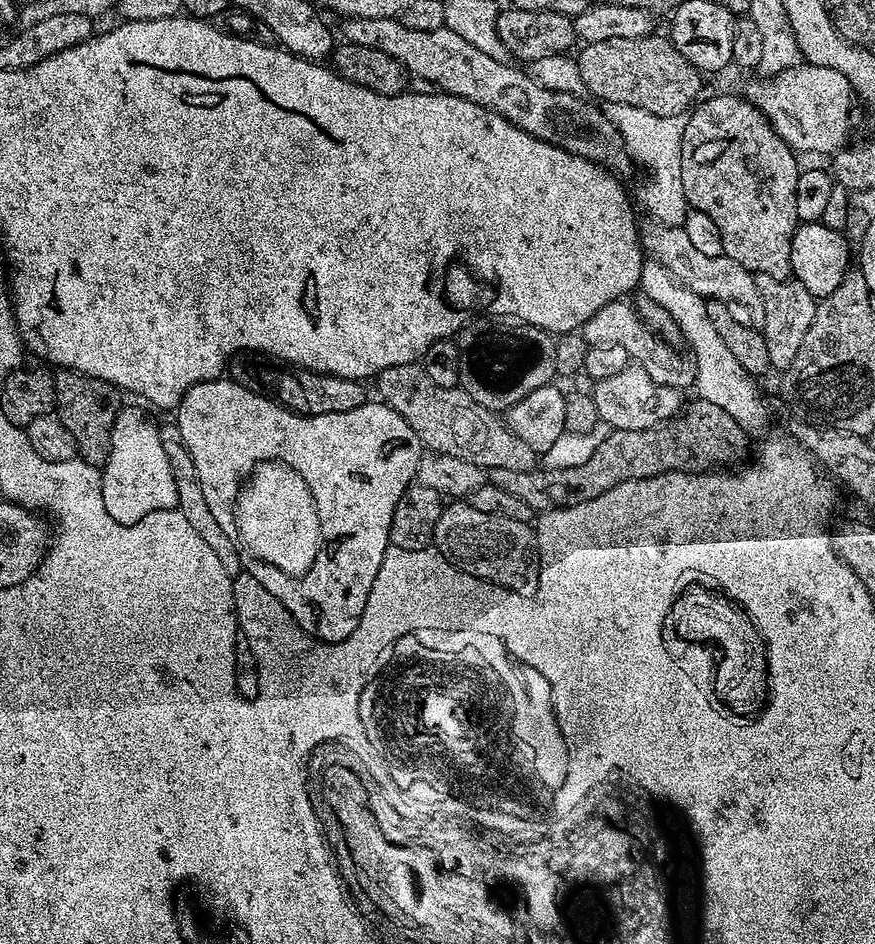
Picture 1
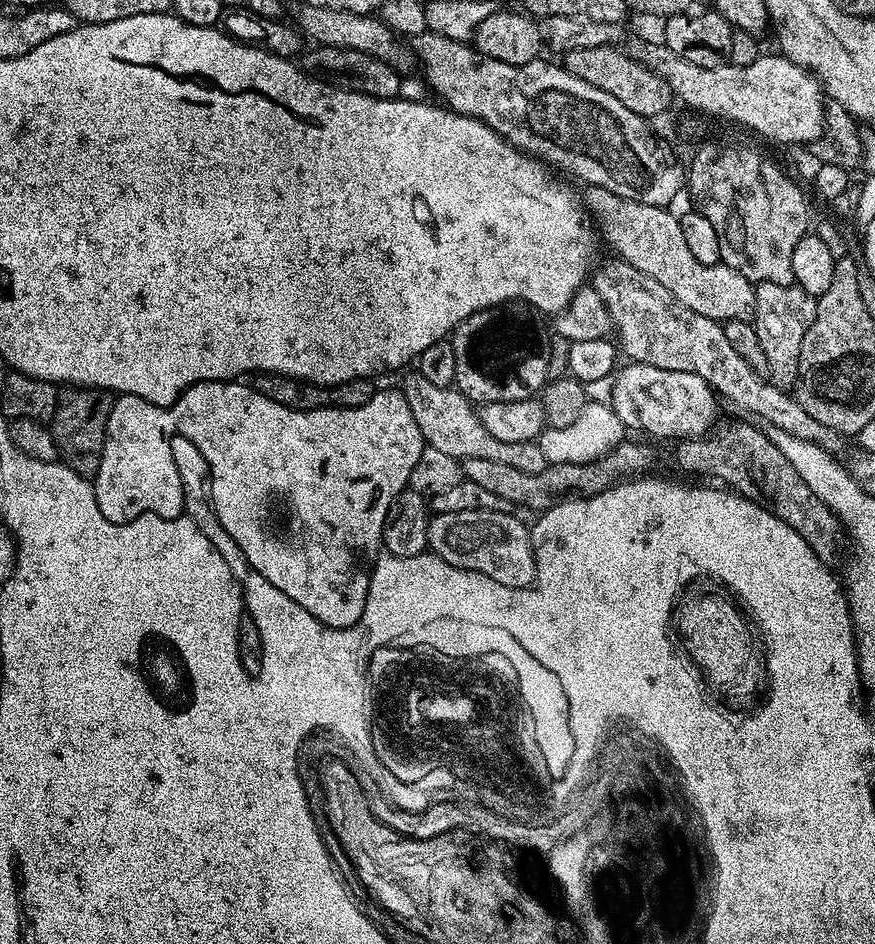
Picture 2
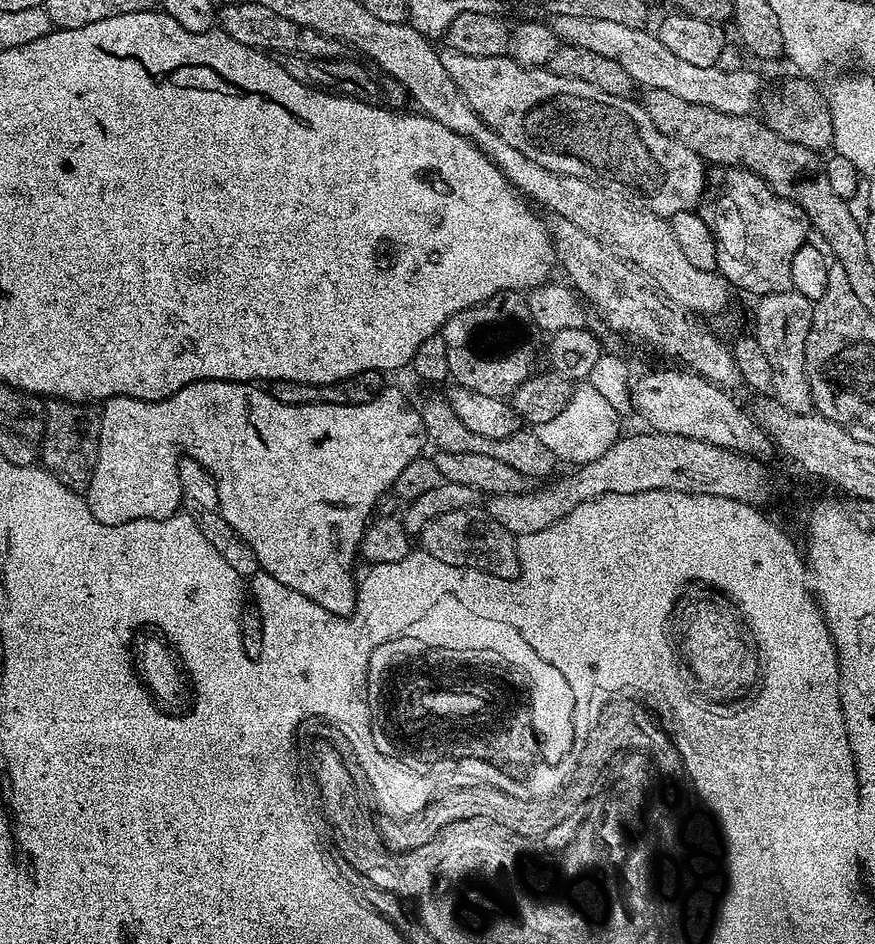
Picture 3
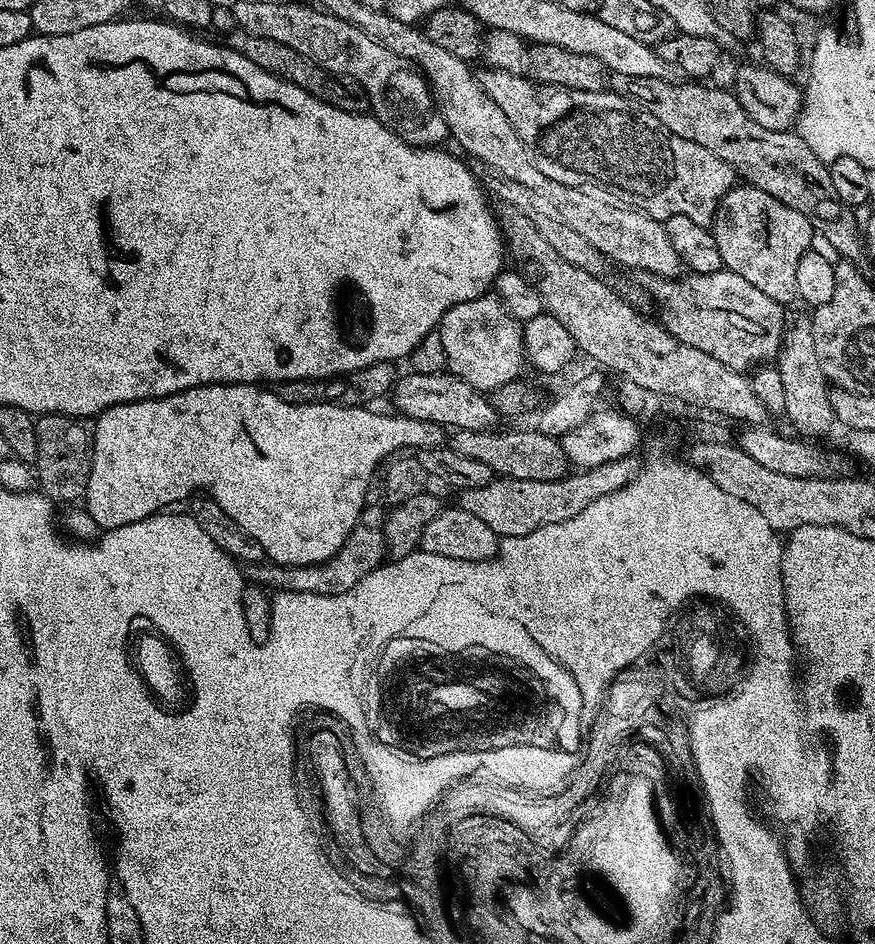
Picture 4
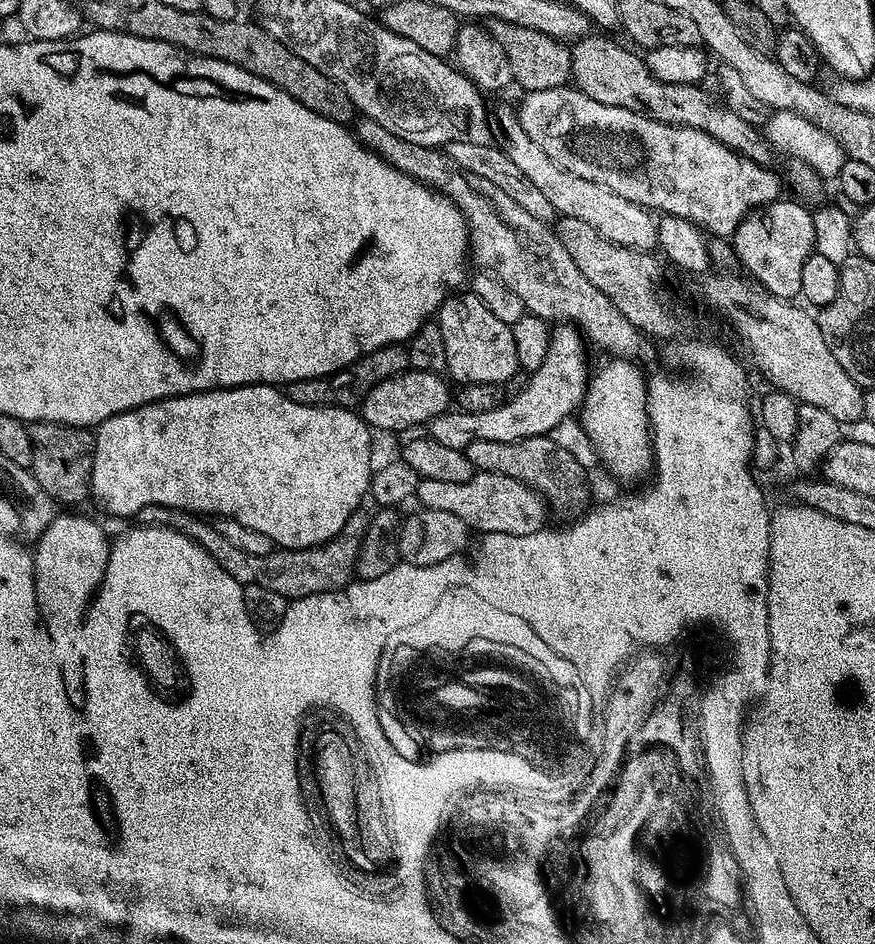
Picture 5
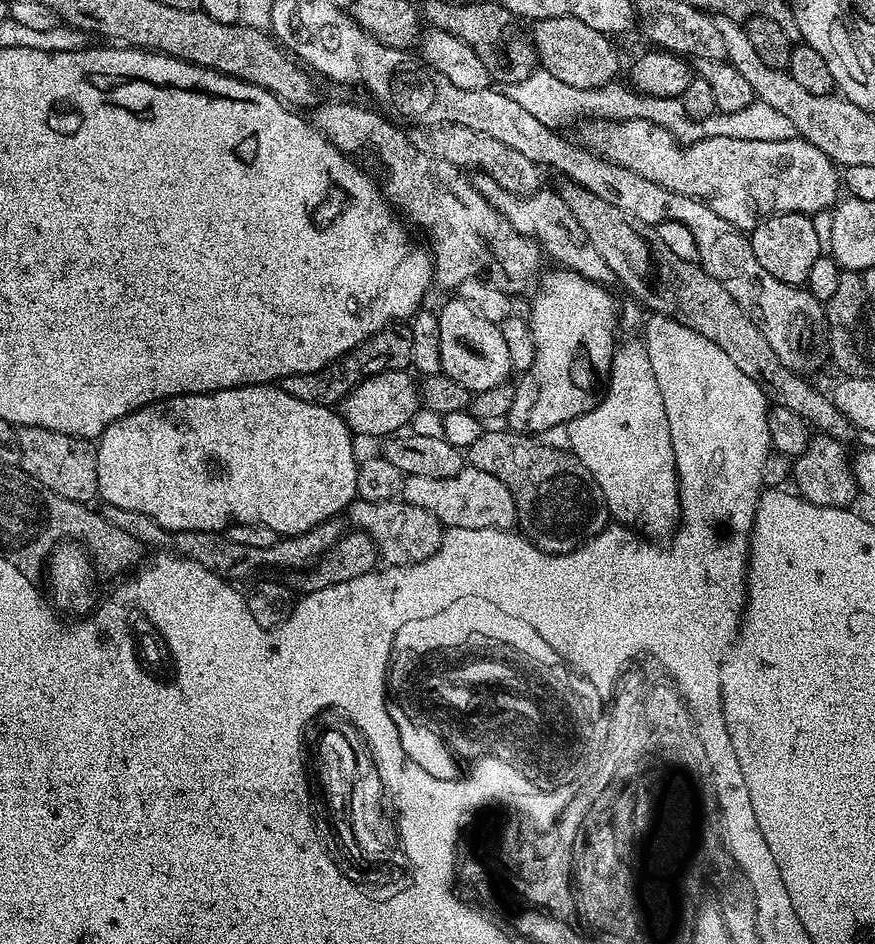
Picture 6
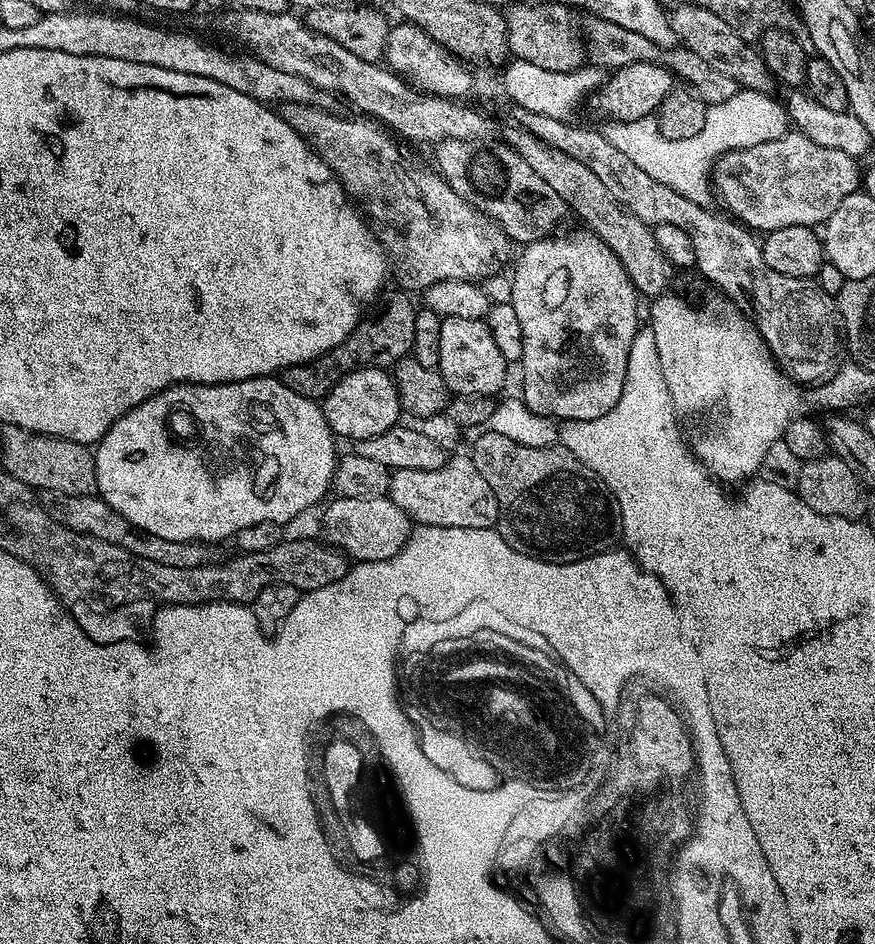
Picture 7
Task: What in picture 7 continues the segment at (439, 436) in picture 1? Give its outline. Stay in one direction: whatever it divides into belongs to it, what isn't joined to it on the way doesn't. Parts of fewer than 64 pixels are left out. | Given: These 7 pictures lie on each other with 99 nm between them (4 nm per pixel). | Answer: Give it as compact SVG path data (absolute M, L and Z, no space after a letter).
M481 431L480 436L472 444L470 459L486 478L490 490L494 490L494 498L498 502L500 515L494 525L494 531L518 554L527 556L540 555L552 560L573 560L583 556L584 552L593 552L601 546L601 542L611 539L615 533L616 516L620 512L612 492L586 465L578 462L570 450L562 446L537 448L524 446L506 438L505 435Z

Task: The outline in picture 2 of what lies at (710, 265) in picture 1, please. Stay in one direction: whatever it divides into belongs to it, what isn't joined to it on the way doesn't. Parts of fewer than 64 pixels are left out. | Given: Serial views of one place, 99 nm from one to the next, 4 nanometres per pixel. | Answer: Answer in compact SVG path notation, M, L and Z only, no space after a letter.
M589 187L586 208L598 229L599 235L613 248L619 259L625 260L634 270L650 274L682 306L694 314L702 314L711 320L747 320L756 315L756 285L747 280L738 270L723 262L706 266L698 262L694 253L686 247L686 237L682 234L680 216L668 208L646 206L642 202L615 196L605 188Z

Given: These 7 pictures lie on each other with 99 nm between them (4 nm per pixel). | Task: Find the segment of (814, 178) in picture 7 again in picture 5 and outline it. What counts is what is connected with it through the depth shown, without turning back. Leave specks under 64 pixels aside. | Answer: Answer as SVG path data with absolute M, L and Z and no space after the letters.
M575 86L524 92L522 98L524 101L518 107L522 130L526 130L530 142L540 147L546 158L558 162L562 170L578 174L578 178L586 178L586 182L609 188L614 194L653 213L692 220L713 237L731 237L753 208L781 199L782 180L777 173L776 177L771 172L771 167L730 150L702 130L670 126L650 119L645 113L618 106L602 106L602 102L594 102L594 98Z

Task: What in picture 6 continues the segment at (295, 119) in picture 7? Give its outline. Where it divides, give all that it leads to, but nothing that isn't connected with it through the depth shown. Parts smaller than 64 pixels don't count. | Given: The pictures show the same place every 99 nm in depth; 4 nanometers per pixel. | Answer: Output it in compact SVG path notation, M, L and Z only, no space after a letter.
M336 100L333 104L321 102L316 105L310 119L333 146L351 156L365 172L375 177L384 195L388 197L389 204L397 213L403 214L409 221L412 219L428 235L427 243L430 245L432 279L435 287L456 290L462 282L466 282L466 278L478 276L489 280L503 292L517 294L516 292L526 291L527 293L528 283L532 279L533 283L541 271L540 245L530 237L518 234L518 230L510 226L510 222L500 211L492 208L490 202L478 192L472 185L471 179L461 169L455 168L453 164L442 158L434 158L434 154L426 154L426 150L418 150L411 135L407 131L403 132L399 128L401 127L399 123L393 122L375 107L372 108L363 108L360 104L347 104L344 100Z

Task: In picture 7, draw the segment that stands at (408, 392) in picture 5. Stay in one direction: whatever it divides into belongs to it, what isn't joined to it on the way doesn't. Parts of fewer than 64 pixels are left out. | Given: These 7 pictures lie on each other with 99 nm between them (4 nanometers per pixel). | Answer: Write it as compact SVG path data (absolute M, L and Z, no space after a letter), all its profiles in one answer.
M375 366L359 368L343 376L342 379L332 387L330 394L324 396L322 407L324 409L324 417L330 426L333 436L337 438L343 438L343 436L345 436L349 442L375 438L377 434L382 434L386 430L397 427L397 425L401 423L400 416L402 417L398 390L396 389L396 382L392 378L391 371Z

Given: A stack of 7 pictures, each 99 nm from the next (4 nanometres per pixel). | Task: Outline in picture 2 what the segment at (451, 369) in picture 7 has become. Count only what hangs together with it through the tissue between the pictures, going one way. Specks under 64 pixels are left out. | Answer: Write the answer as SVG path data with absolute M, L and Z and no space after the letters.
M497 306L475 312L456 327L450 339L456 363L455 387L473 405L533 399L548 383L549 329L524 324L528 316L516 306Z

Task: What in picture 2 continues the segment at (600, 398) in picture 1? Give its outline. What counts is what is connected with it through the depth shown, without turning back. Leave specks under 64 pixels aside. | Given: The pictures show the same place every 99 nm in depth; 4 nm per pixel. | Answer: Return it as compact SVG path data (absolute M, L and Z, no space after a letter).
M635 362L625 365L610 380L610 405L625 429L633 428L636 432L645 432L660 440L679 442L709 435L717 427L716 415L720 412L721 401L706 381L698 378L698 374L682 374L682 370L658 370L658 366Z

